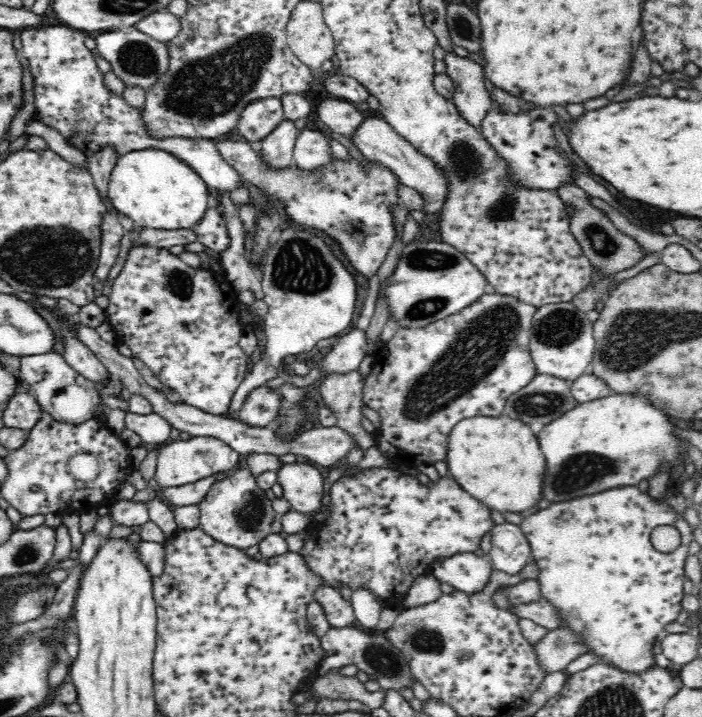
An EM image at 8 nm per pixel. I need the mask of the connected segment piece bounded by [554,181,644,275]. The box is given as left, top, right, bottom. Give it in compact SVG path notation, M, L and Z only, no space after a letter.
M566 181L560 184L558 188L555 188L554 191L562 201L568 201L568 203L572 203L576 207L576 216L570 219L570 232L575 236L593 268L598 267L602 275L609 275L630 268L644 258L644 249L640 244L627 235L620 233L610 223L609 217L602 210L592 207L586 201L586 196L589 196L589 194L586 194L585 190L578 188L572 181Z

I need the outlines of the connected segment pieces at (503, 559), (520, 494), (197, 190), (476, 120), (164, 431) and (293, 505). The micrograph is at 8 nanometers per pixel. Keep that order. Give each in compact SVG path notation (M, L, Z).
M498 524L492 529L492 551L488 559L493 569L510 575L520 575L529 562L533 561L530 542L520 525Z
M506 414L500 417L466 418L450 432L448 440L448 474L452 475L472 497L492 511L518 515L538 507L544 496L546 457L536 432L524 421Z
M156 147L120 154L109 178L107 198L115 209L148 229L176 230L196 226L208 210L209 186L176 155Z
M447 54L444 60L448 66L447 75L456 83L453 104L460 116L481 132L482 120L490 112L493 102L484 85L485 68L456 55Z
M130 411L125 414L125 428L139 434L143 440L141 443L143 445L145 442L156 444L166 441L170 438L172 426L167 420L164 420L154 412L140 416Z
M310 462L282 465L277 470L277 483L282 487L290 510L318 514L324 493L324 478L314 465Z

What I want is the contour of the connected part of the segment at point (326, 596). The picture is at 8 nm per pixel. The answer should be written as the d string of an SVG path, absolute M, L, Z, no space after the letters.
M332 587L318 588L314 591L313 601L322 607L331 628L350 627L356 621L351 603L346 603Z

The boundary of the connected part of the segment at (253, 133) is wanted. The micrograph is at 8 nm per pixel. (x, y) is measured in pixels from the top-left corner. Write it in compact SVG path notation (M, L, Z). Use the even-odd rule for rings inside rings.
M260 98L240 113L236 131L248 142L264 140L285 119L281 98Z

